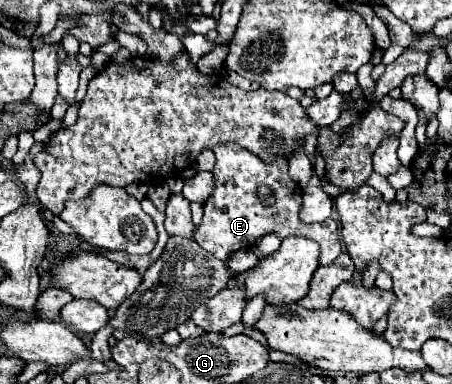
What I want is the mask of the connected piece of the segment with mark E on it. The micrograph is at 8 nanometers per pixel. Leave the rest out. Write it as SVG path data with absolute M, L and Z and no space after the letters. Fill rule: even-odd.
M222 143L212 147L216 155L216 165L212 169L214 175L214 191L204 203L204 217L194 233L194 241L212 253L218 259L228 259L232 251L252 247L262 235L276 233L278 237L292 237L304 235L316 239L320 245L320 265L332 263L342 253L342 243L338 235L338 225L334 219L326 219L324 223L304 225L300 221L300 207L302 207L302 191L298 183L288 177L288 159L278 157L274 163L266 163L258 155L250 153L248 149L236 143ZM266 185L272 189L274 203L266 205L258 197L258 187Z

